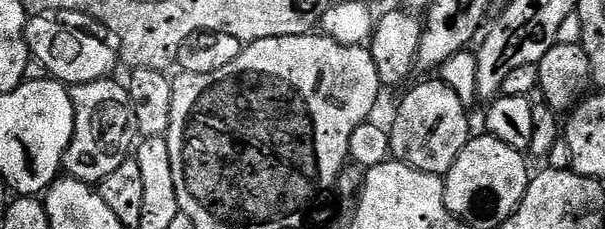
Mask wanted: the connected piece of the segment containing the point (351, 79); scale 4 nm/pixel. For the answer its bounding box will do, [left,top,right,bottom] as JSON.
[232,35,382,190]

